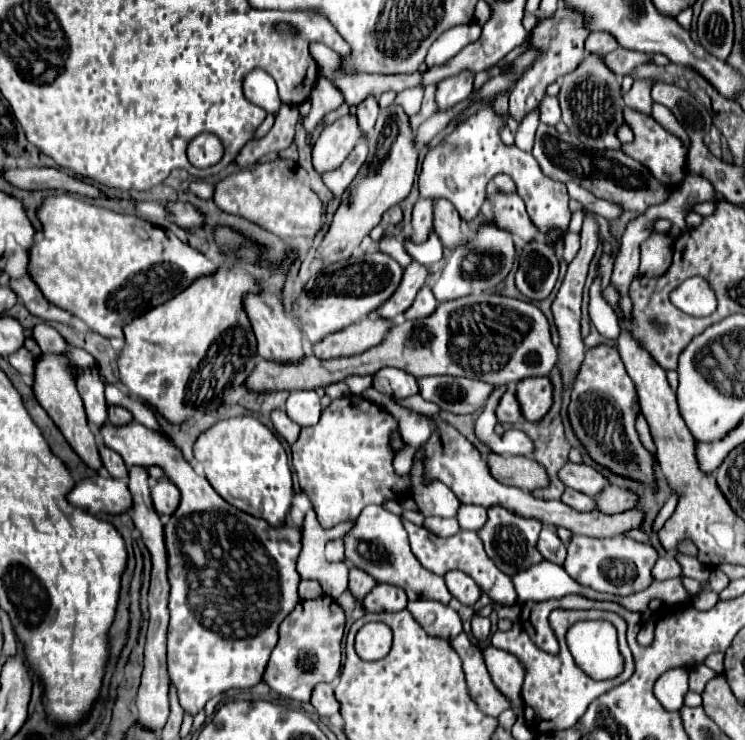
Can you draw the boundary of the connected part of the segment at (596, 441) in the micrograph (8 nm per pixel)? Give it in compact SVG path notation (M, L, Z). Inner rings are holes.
M612 345L588 349L582 361L582 369L578 371L576 377L572 403L568 407L572 427L596 463L610 467L610 471L620 473L624 477L652 483L654 481L652 455L642 447L638 439L634 427L636 413L638 413L636 389L628 373L624 371L624 363L618 351Z

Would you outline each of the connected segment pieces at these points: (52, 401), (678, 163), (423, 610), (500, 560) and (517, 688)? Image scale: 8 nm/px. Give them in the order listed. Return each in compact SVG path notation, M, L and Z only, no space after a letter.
M56 353L42 355L40 361L36 363L36 387L34 387L34 395L40 401L40 405L44 407L44 411L50 415L50 419L56 423L56 427L60 429L60 433L64 435L64 439L68 441L68 445L76 451L76 455L90 469L98 471L98 469L102 469L102 459L98 455L96 439L94 439L94 433L88 427L84 405L82 405L82 399L78 395L76 381L74 381L72 375L74 375L74 371L72 371L68 355L56 355Z
M624 109L624 117L626 117L626 123L630 127L634 127L634 143L630 145L624 145L622 151L628 151L628 155L632 155L634 159L640 159L640 163L646 163L646 167L662 181L662 183L668 183L670 187L678 187L684 179L684 169L686 169L686 149L684 149L684 143L670 135L660 123L656 123L652 117L648 115L636 115L636 111L632 109Z
M410 601L408 611L430 635L444 635L444 639L452 641L462 631L458 613L448 605L436 601Z
M492 505L492 507L488 507L488 521L476 533L482 539L484 549L486 549L488 557L496 563L496 567L512 577L520 569L526 569L534 563L542 561L542 555L536 551L536 539L538 539L540 529L542 529L542 523L538 519L526 519L500 505Z
M484 645L482 655L484 655L486 667L488 667L488 673L494 681L494 685L512 703L512 711L518 717L522 711L520 693L522 693L522 683L524 683L524 675L526 675L522 661L508 651L496 649L494 645Z

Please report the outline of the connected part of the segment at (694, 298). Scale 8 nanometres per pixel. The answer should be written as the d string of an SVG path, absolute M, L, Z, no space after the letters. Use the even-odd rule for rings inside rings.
M690 277L674 289L674 305L692 317L706 317L716 309L716 297L702 277Z

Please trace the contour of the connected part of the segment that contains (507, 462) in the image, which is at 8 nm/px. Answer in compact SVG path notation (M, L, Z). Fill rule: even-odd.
M492 453L488 465L492 475L504 485L520 487L524 491L544 489L550 485L546 469L532 457L502 457Z

